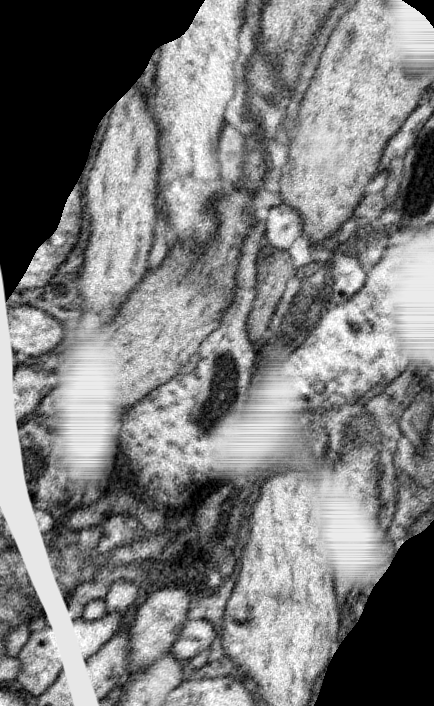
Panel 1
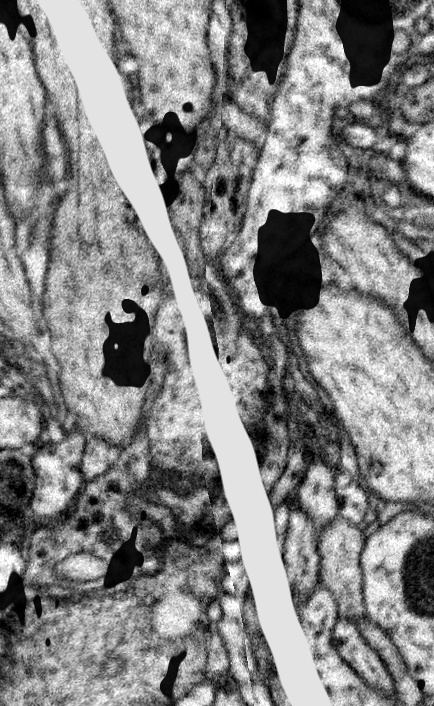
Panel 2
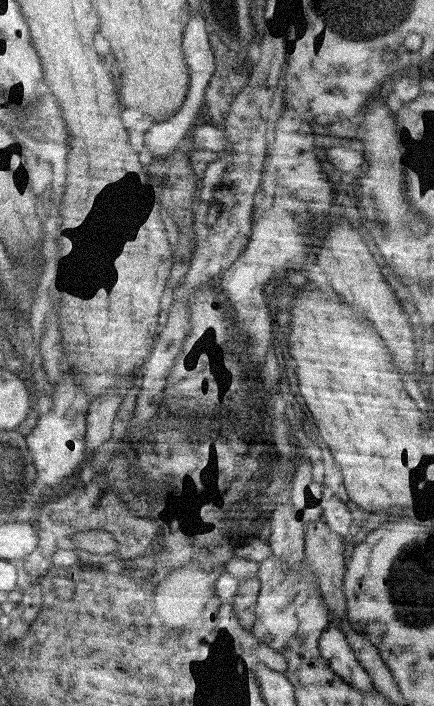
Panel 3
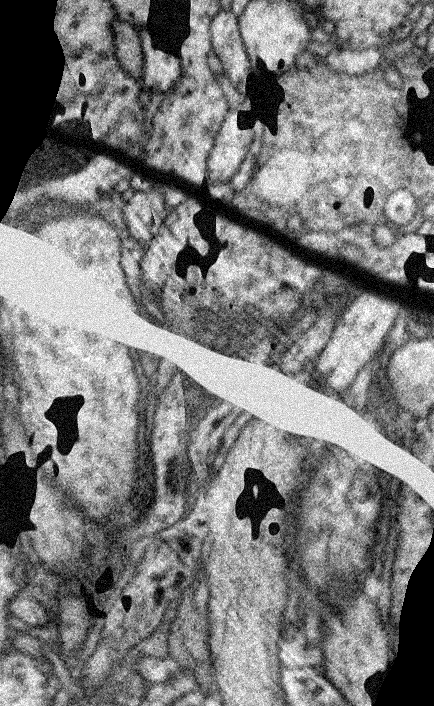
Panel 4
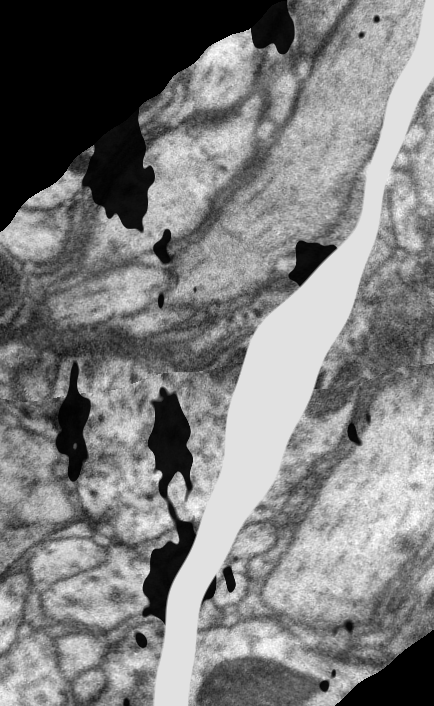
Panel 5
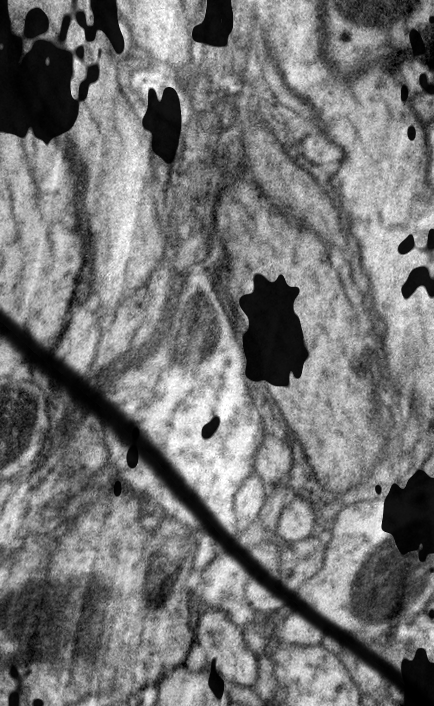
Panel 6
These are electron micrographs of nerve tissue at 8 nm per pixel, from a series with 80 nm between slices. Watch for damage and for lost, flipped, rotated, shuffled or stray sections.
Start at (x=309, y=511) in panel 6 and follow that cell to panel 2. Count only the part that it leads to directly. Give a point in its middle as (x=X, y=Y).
(x=354, y=506)

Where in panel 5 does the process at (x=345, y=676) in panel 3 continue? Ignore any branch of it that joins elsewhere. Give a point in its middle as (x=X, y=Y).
(x=80, y=651)

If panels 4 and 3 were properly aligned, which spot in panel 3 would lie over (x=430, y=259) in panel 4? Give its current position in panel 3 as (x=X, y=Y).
(x=19, y=551)

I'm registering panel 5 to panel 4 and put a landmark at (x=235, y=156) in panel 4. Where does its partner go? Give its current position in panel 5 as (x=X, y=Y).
(x=65, y=549)

